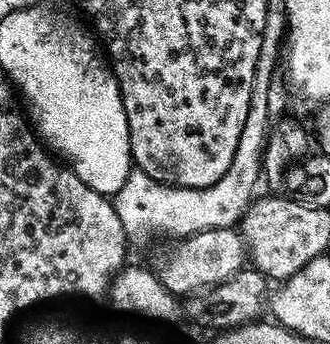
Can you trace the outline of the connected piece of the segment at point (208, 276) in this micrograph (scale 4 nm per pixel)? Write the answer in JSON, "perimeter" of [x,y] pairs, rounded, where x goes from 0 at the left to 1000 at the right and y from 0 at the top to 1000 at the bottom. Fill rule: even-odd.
{"perimeter":[[[712,660],[609,669],[533,698],[527,709],[518,738],[476,773],[476,797],[497,834],[533,858],[588,858],[636,840],[642,828],[682,823],[742,776],[755,747],[748,718],[736,709],[733,674]]]}

